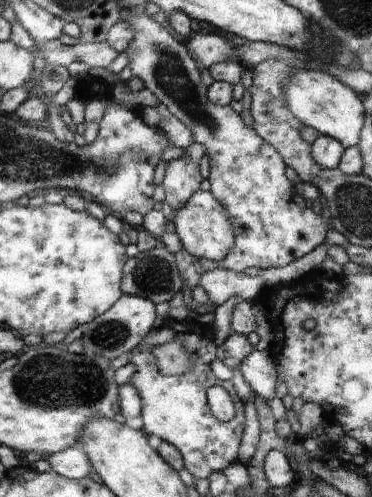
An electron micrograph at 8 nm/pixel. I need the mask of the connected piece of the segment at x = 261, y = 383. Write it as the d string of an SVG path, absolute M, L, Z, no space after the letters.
M253 350L240 364L244 381L250 386L256 397L265 399L267 402L276 397L276 363L270 350Z

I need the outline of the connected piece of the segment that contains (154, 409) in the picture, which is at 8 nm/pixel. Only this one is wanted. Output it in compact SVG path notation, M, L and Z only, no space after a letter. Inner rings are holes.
M169 318L158 330L149 333L149 336L144 340L140 348L134 349L134 352L130 352L130 360L128 360L128 363L136 367L136 371L132 374L129 384L132 384L132 386L138 390L138 394L140 394L142 400L139 419L144 421L142 430L148 436L157 436L158 439L160 438L163 441L163 444L174 446L183 458L184 468L186 468L194 478L207 479L212 472L224 472L232 462L236 462L238 446L241 446L241 442L244 439L246 424L245 404L238 397L232 382L218 380L218 378L214 378L214 374L212 374L210 364L212 364L212 360L216 358L216 346L214 346L216 342L212 342L212 338L210 338L212 334L210 332L212 332L212 330L207 326L193 319L189 319L188 321L176 321ZM172 340L182 342L184 350L186 350L186 352L190 354L190 358L192 358L192 370L186 372L186 374L182 374L182 376L176 376L176 374L162 374L158 369L156 356L150 352L152 346L162 346L162 344L172 342ZM212 386L222 386L222 388L228 392L235 410L232 420L228 422L219 422L212 415L212 412L210 412L207 404L206 390Z

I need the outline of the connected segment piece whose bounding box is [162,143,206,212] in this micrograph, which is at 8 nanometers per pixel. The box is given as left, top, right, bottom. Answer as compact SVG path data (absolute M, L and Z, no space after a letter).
M193 143L184 149L184 156L168 163L162 186L166 191L165 202L173 212L182 208L188 198L200 189L203 178L199 165L205 151L202 144Z

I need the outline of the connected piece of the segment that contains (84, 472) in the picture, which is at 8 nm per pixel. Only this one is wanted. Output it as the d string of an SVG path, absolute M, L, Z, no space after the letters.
M77 445L56 452L47 462L58 475L72 480L86 478L92 470L88 456Z

